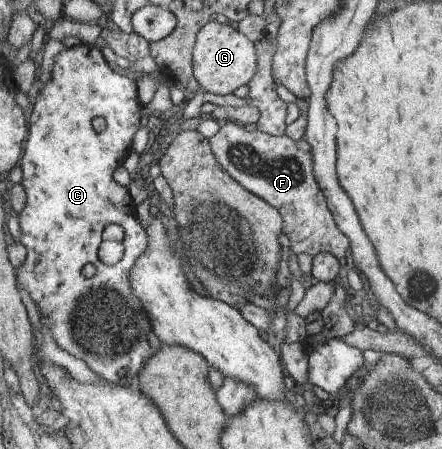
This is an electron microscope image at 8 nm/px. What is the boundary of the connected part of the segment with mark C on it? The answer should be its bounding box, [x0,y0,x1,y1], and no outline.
[18,43,153,386]

